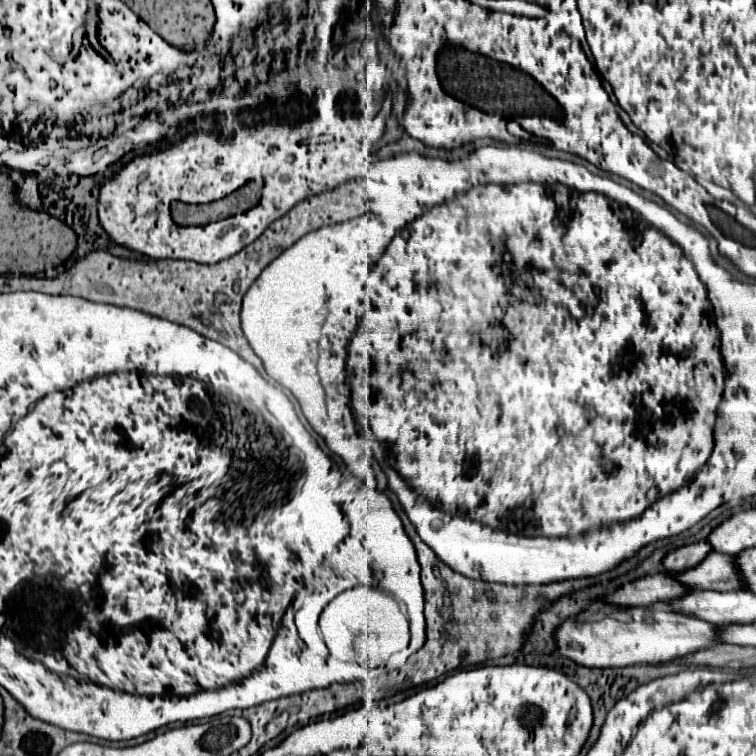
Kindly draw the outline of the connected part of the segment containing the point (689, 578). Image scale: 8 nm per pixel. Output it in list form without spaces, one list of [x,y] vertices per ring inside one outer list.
[[[709,552],[701,564],[671,576],[691,590],[727,592],[743,588],[741,576],[733,564],[733,556],[723,556],[719,552]]]

